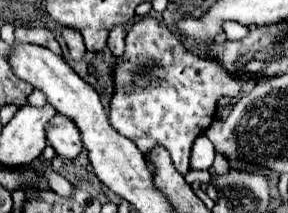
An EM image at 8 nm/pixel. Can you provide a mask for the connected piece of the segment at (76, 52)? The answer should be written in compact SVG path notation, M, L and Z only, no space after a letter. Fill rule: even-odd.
M64 26L64 28L62 28L62 38L64 38L64 42L68 42L68 52L70 52L70 56L72 56L74 60L80 60L80 58L84 56L84 52L86 52L82 34L80 34L78 30L70 28L70 26Z

